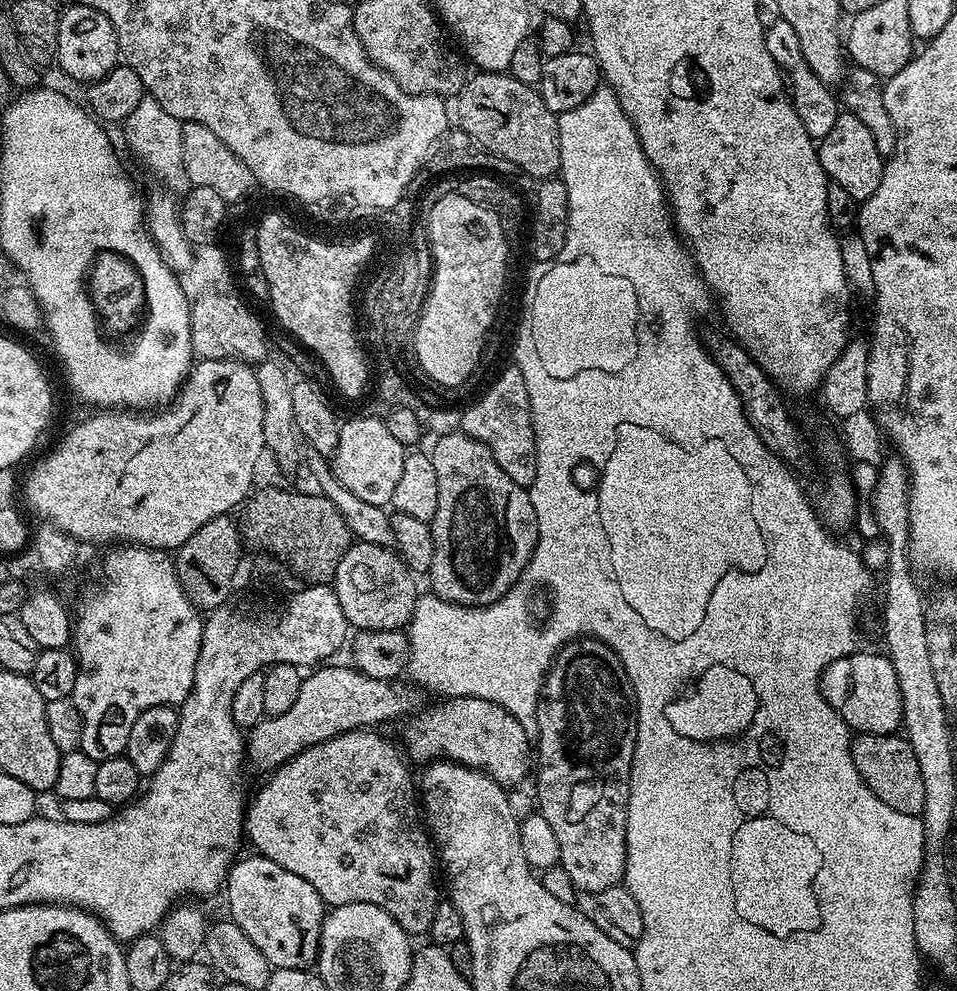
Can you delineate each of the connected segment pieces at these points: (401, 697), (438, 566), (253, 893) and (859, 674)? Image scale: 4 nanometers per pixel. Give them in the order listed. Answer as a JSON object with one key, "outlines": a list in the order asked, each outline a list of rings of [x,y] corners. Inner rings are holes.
{"outlines":[[[[328,666],[309,671],[312,673],[304,681],[299,681],[296,697],[286,711],[261,719],[247,733],[249,736],[248,742],[246,740],[246,760],[248,758],[254,767],[275,769],[281,764],[287,764],[309,744],[320,744],[342,732],[380,726],[376,724],[382,723],[383,720],[392,720],[403,712],[411,713],[421,707],[422,692],[419,687],[395,688],[395,683],[375,675],[363,676],[350,668],[324,667]]],[[[455,432],[436,437],[436,445],[430,448],[438,474],[438,510],[431,523],[433,562],[427,573],[432,578],[431,591],[450,604],[476,606],[498,600],[519,580],[536,549],[536,515],[528,489],[516,485],[479,440]]],[[[251,854],[245,860],[237,859],[228,870],[226,893],[228,892],[227,915],[240,929],[266,954],[272,968],[308,968],[315,965],[316,956],[320,953],[320,931],[326,915],[324,899],[306,882],[306,878],[298,878],[298,874],[290,874],[290,870],[282,870],[278,862],[270,862],[270,858],[259,854]]],[[[857,650],[850,657],[848,668],[848,693],[842,703],[842,715],[849,729],[856,734],[890,736],[901,731],[904,723],[902,690],[898,686],[898,674],[894,674],[892,660],[883,651]]]]}

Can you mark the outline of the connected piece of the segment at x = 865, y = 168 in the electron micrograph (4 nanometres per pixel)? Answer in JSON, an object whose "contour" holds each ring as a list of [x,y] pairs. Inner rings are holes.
{"contour":[[[847,110],[841,111],[834,126],[818,144],[818,163],[824,167],[824,175],[831,183],[842,186],[853,201],[863,202],[876,195],[880,181],[885,179],[885,157],[881,156],[870,130]]]}

